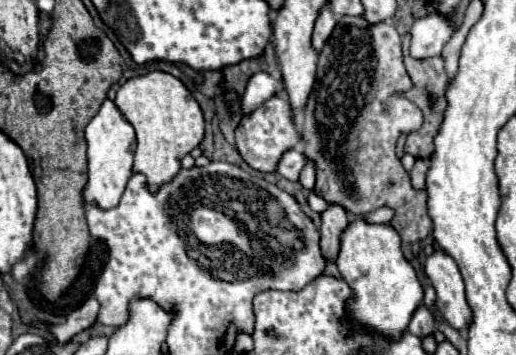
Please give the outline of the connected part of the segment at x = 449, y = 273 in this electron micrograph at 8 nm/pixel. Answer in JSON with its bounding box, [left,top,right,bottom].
[425,244,473,332]

